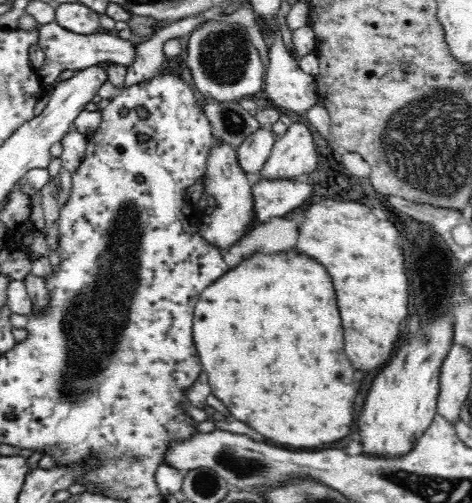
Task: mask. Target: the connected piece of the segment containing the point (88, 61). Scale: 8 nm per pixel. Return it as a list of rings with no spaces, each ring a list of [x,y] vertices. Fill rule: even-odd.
[[[56,21],[39,27],[36,47],[42,49],[45,55],[43,65],[38,70],[42,87],[48,87],[56,80],[58,81],[58,76],[66,69],[79,71],[99,63],[116,63],[128,67],[136,58],[134,45],[130,41],[118,37],[116,32],[76,34],[62,28]]]

